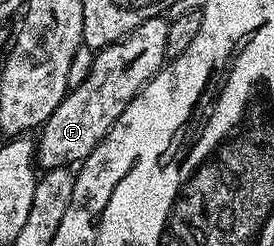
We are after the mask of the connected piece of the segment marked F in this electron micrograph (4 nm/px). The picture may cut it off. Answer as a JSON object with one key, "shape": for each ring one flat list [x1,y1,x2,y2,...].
{"shape":[[165,16,152,18,139,24,139,28,135,28,126,38,121,38,94,53,87,80,83,80,79,88,70,90,59,108,55,108,45,125,40,127,41,138,36,139,36,144,37,164,42,171,80,164,101,143,115,120,123,116,123,108,127,108,127,104,135,100,138,92,165,65,169,23,170,19]]}

